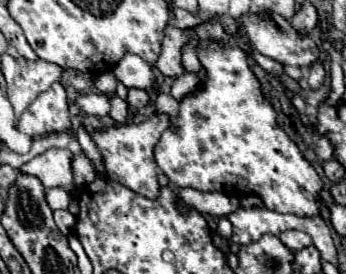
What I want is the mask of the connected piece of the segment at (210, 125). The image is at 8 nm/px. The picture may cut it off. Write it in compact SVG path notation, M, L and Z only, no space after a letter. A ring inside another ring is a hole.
M201 40L197 54L205 70L203 88L181 98L179 114L169 118L169 128L155 146L157 166L169 178L169 184L175 188L195 188L201 192L223 192L237 198L241 198L241 194L259 194L269 210L297 216L317 216L321 208L317 202L321 180L315 168L303 158L297 144L277 126L277 112L263 96L261 84L247 64L247 54L235 42L225 46L213 40Z

